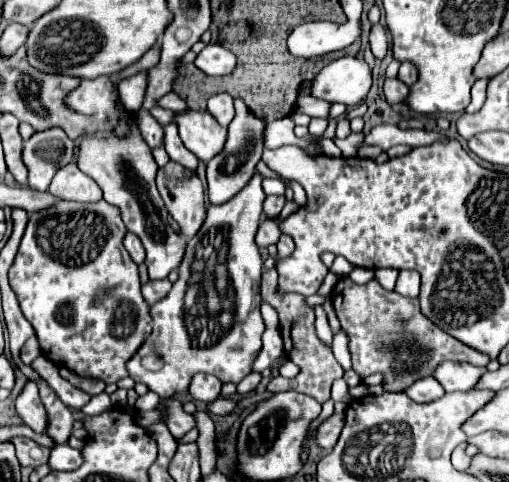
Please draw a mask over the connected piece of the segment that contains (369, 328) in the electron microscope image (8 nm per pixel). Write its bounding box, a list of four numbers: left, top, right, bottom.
[332,277,492,391]

